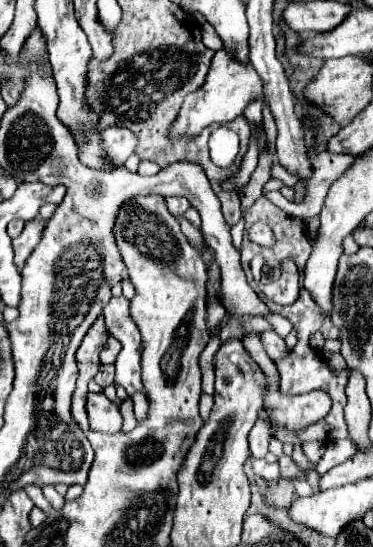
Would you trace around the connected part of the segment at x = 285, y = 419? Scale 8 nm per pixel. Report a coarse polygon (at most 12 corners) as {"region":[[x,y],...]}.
{"region":[[258,332],[242,344],[266,378],[264,410],[276,428],[298,432],[324,418],[328,394],[280,392],[276,364]]}

